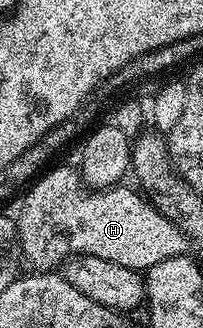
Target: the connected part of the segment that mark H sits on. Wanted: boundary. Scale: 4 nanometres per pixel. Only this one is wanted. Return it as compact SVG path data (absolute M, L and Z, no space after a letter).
M77 167L53 168L43 171L25 189L22 209L16 215L18 245L22 248L25 263L30 263L31 269L49 272L65 264L70 256L95 256L120 266L145 270L156 266L156 262L164 262L164 258L187 255L186 235L167 216L160 214L160 210L156 210L141 191L127 186L91 190Z

